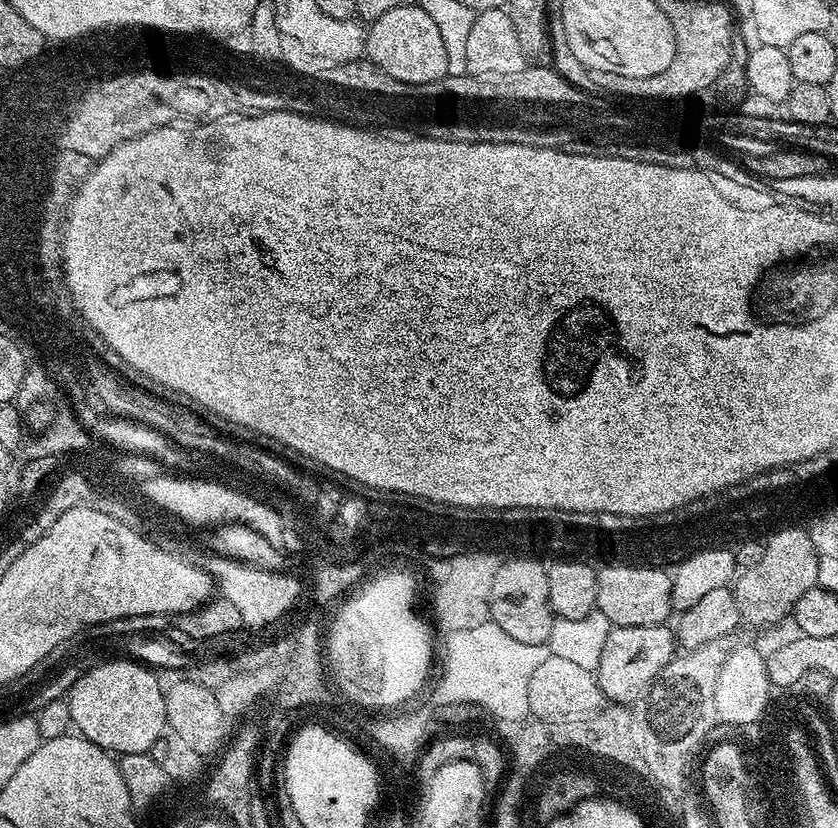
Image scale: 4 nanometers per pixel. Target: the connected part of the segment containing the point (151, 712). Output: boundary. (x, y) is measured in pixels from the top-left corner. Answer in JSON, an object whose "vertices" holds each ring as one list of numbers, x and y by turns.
{"vertices":[[114,660,75,677,66,699,72,727,105,752,119,754,151,753,166,732,165,689,156,681,151,667,135,660]]}

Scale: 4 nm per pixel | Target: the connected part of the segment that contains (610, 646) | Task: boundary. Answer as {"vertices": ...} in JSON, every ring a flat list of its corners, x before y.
{"vertices":[[667,623,650,626,613,627,610,638,602,650,594,677,605,701,614,704,633,705,641,700,654,682,656,675,671,662,674,649,674,632]]}

